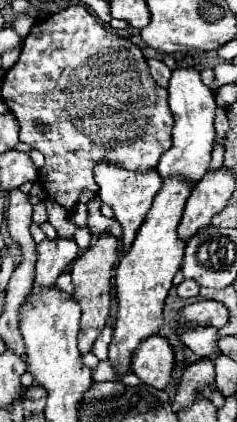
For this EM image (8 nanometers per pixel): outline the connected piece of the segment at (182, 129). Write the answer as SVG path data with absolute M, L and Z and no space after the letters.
M174 69L168 85L168 105L174 115L174 129L172 129L172 147L160 157L156 171L160 177L178 179L178 181L198 181L202 173L206 173L210 165L212 141L216 137L214 131L214 111L216 99L214 93L202 83L200 73L194 69Z

